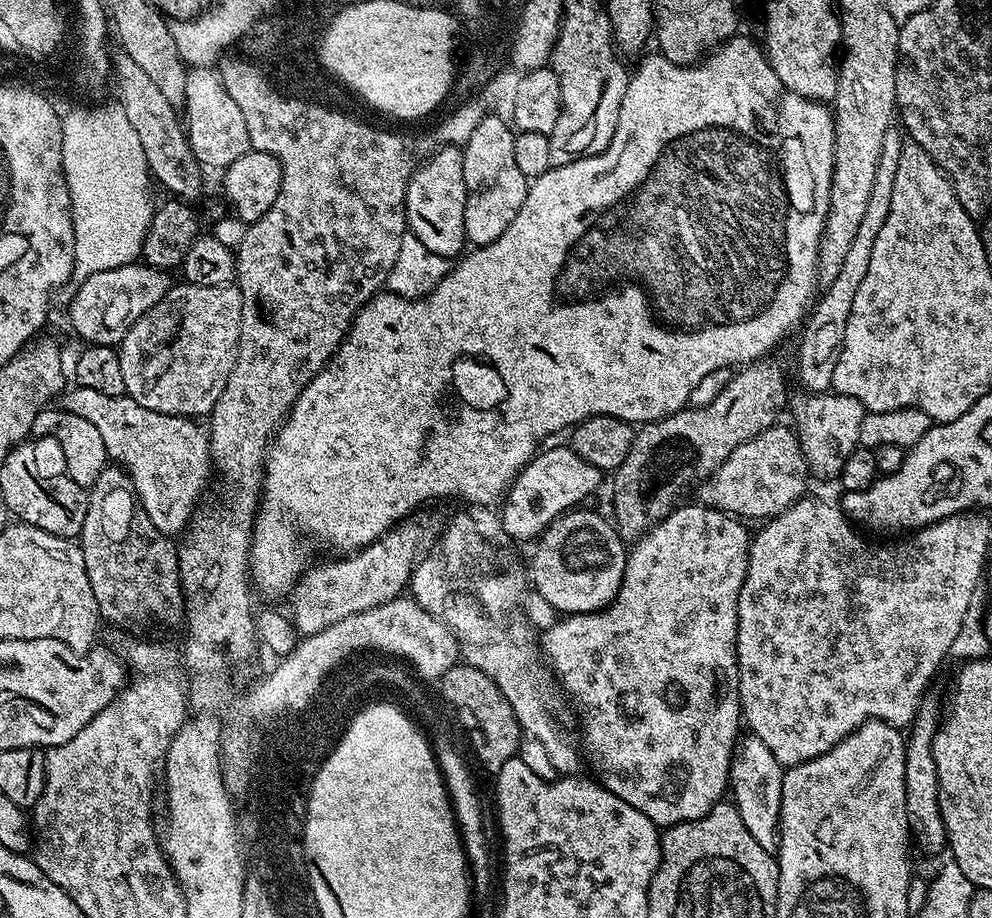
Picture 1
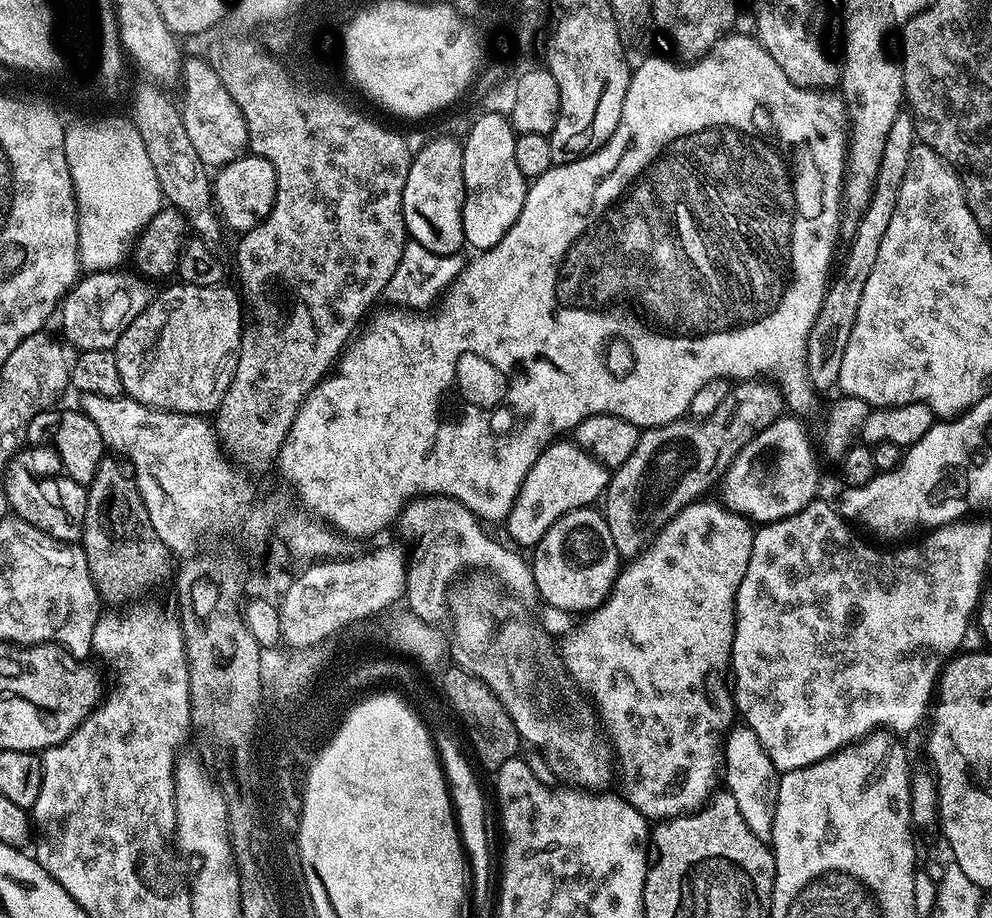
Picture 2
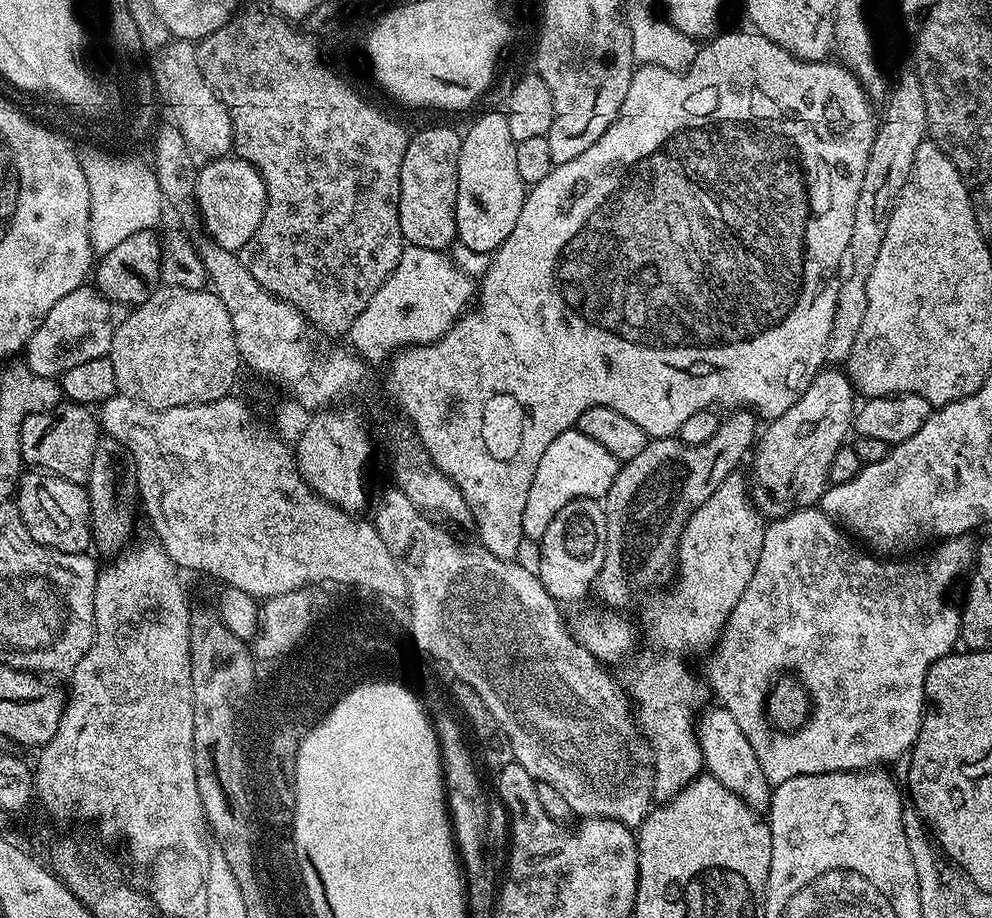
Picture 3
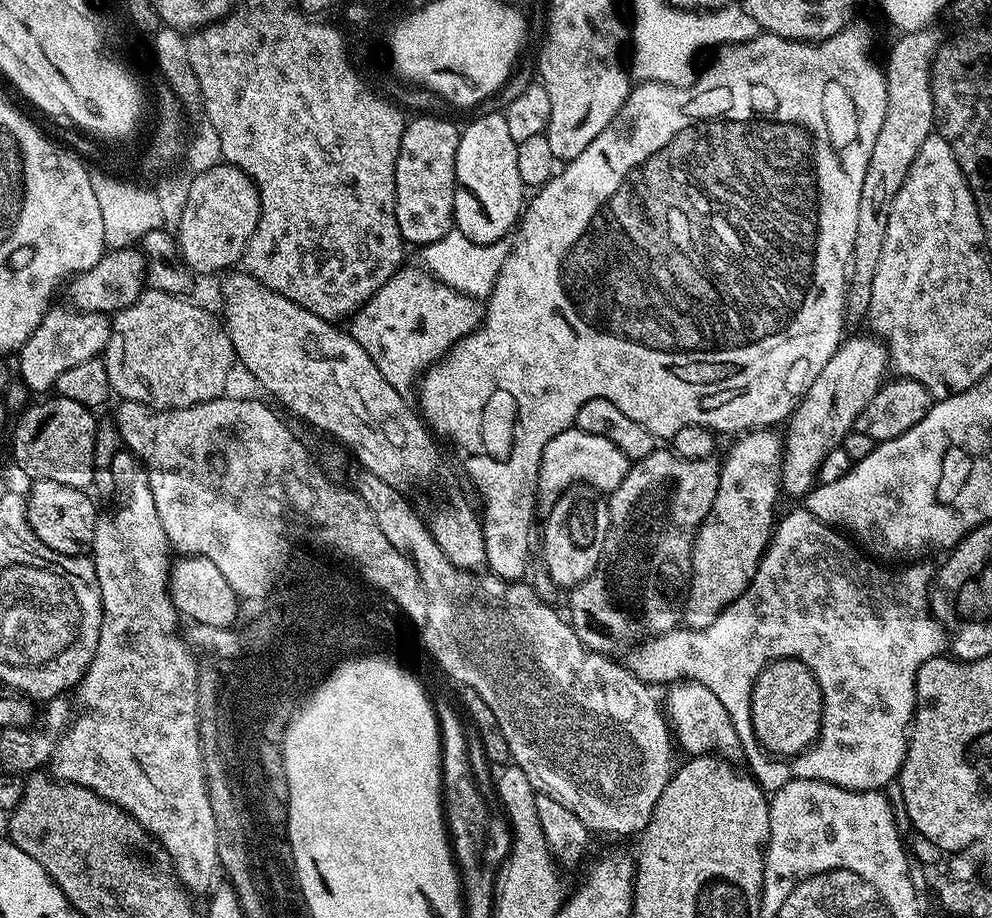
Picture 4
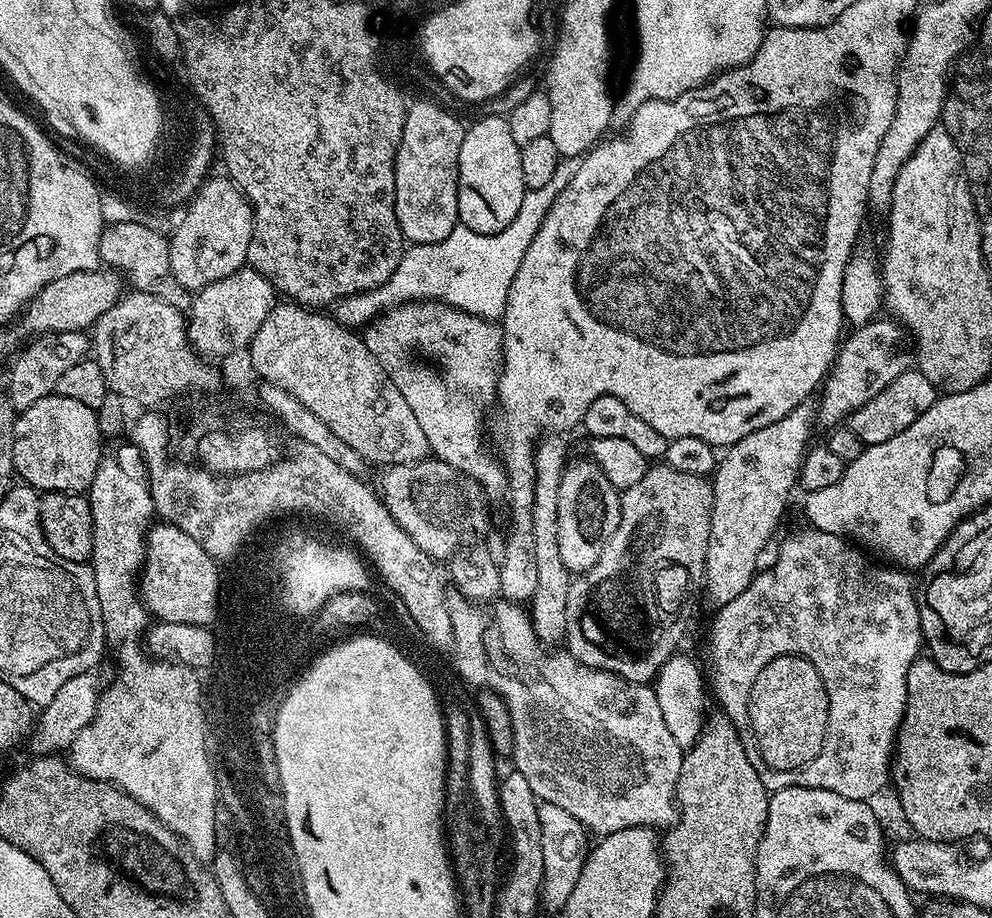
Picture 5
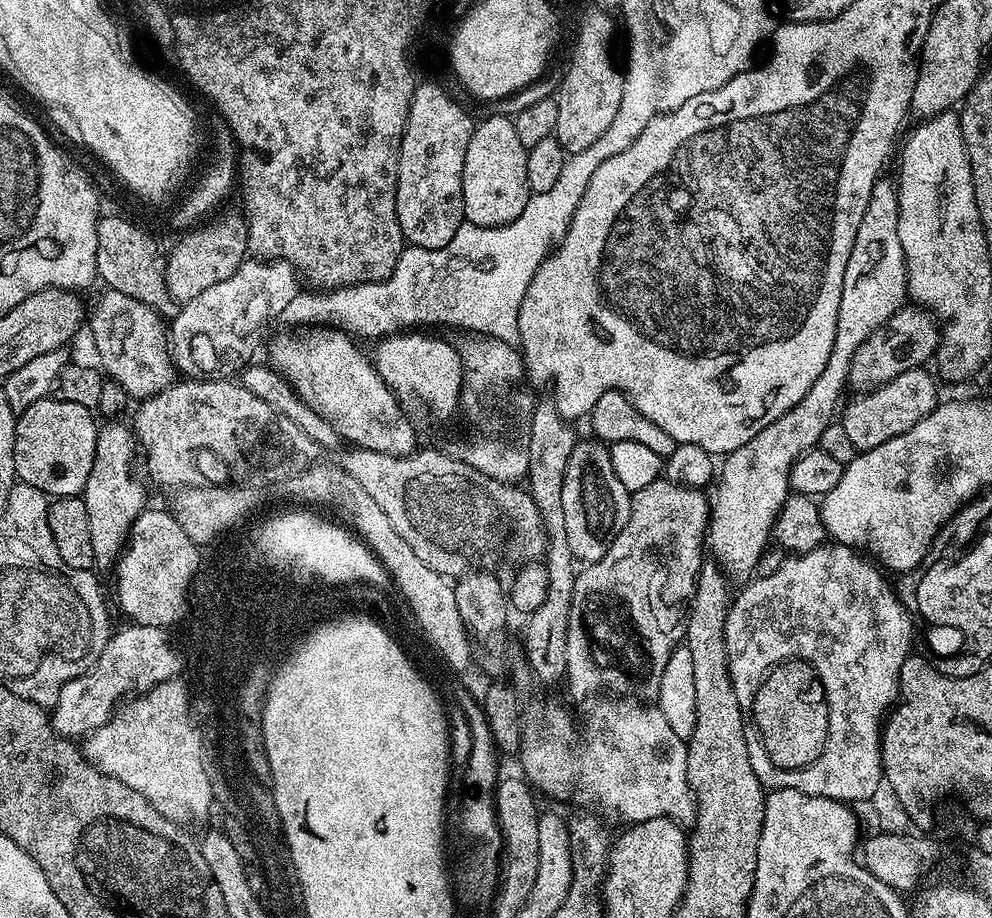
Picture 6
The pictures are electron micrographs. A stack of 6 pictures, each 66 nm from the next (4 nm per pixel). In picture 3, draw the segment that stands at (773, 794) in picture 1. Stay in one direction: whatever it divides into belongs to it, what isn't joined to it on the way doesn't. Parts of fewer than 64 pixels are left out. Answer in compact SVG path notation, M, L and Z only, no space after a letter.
M719 706L701 711L696 720L696 737L707 775L718 778L726 790L738 794L738 798L745 800L755 812L767 813L772 802L773 785L768 783L766 774L762 774L762 766L758 766L758 754L754 754L754 746L746 742L746 734L742 734L734 717Z

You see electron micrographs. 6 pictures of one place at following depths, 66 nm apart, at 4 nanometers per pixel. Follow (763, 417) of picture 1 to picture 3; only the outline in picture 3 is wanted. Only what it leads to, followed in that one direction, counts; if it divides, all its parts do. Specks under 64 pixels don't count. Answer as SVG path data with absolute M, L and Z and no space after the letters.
M732 410L729 416L716 428L716 433L701 444L683 444L676 436L657 436L649 439L647 446L634 458L623 461L620 473L614 478L614 486L602 497L606 514L606 558L594 585L594 596L601 605L623 610L627 604L635 602L635 596L643 592L651 593L652 587L667 581L675 573L676 548L680 535L694 510L728 480L731 472L741 467L740 459L749 455L758 439L758 416L752 410Z

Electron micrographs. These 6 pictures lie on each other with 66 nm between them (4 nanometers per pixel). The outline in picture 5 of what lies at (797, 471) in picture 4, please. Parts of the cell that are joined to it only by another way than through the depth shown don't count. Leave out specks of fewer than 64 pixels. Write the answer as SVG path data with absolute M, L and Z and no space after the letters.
M873 318L868 324L853 327L852 333L849 336L847 333L846 339L839 345L828 375L822 381L820 408L818 404L819 423L821 420L827 426L836 426L847 421L852 413L870 402L874 394L882 394L882 390L886 390L894 378L909 371L910 340L905 329L891 318L880 319Z

